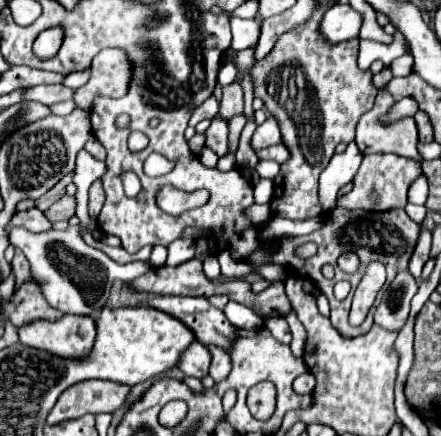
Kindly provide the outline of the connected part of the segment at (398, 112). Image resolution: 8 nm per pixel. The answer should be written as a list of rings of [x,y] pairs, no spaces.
[[[403,98],[401,101],[395,103],[390,112],[386,112],[386,116],[380,120],[384,124],[394,124],[396,120],[402,120],[402,118],[408,118],[408,116],[414,116],[418,112],[418,104],[410,98]]]

